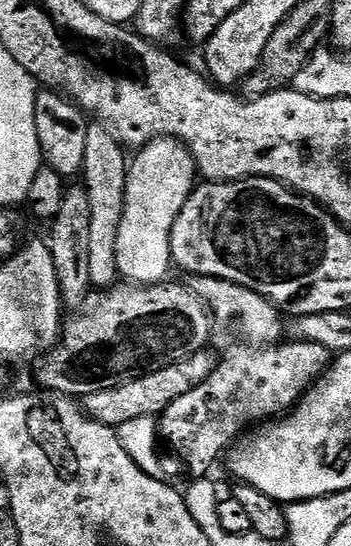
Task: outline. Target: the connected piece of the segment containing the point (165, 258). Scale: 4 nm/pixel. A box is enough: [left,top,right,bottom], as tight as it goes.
[116,138,197,284]

